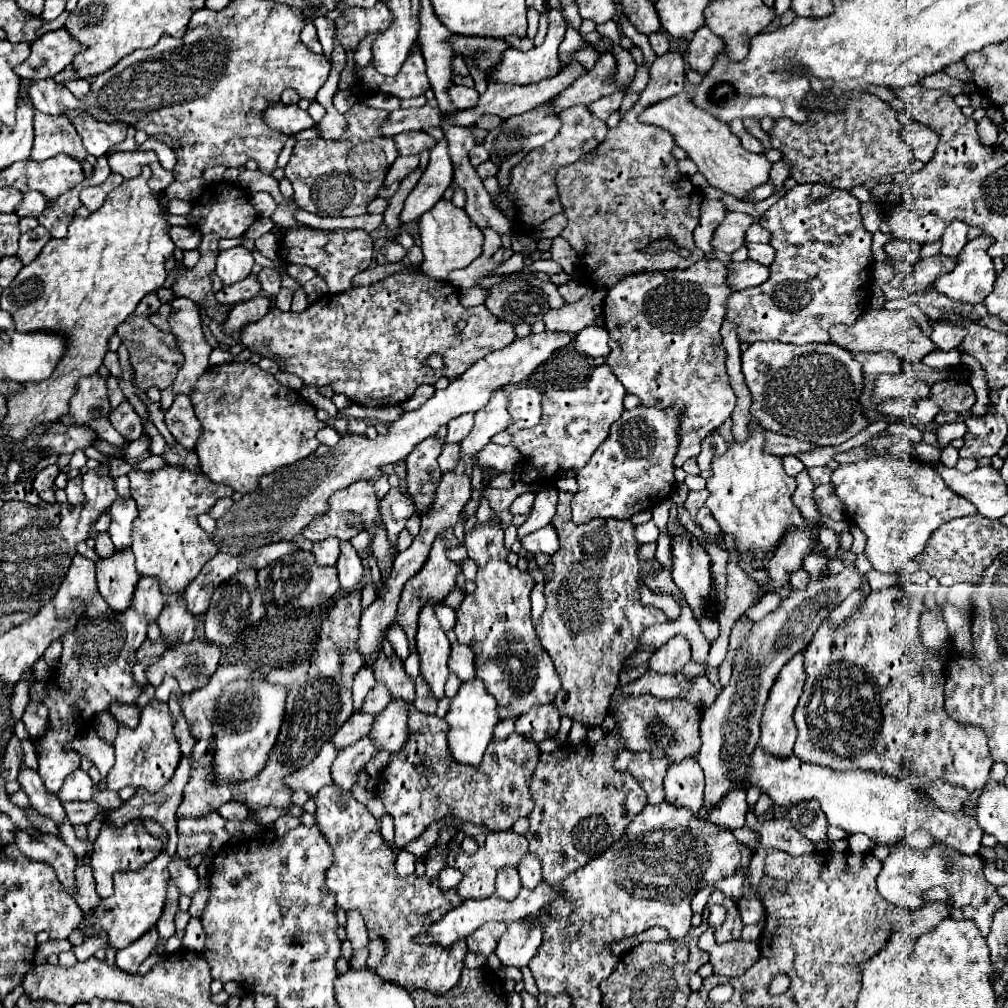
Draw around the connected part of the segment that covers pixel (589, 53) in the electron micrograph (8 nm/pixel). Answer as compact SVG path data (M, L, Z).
M568 24L568 30L566 30L566 40L560 44L560 56L562 56L562 64L564 68L570 66L572 62L580 62L584 64L586 72L594 68L594 64L598 62L598 56L602 52L598 48L594 48L594 44L586 42L580 32Z

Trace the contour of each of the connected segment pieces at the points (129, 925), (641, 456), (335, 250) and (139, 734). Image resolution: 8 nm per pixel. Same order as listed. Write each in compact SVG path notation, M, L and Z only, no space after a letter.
M160 852L152 862L148 862L142 870L136 872L116 872L114 876L114 896L102 900L96 908L94 918L90 920L96 930L108 932L108 944L116 950L126 948L140 936L144 936L150 928L156 926L158 918L162 916L164 902L166 902L166 888L168 888L168 864L172 856L168 852Z
M638 406L634 410L624 410L620 420L612 424L608 440L600 444L588 464L576 474L578 492L572 498L572 520L576 524L588 524L594 518L630 520L630 516L670 498L676 484L672 460L678 448L678 414L680 408L656 410Z
M286 198L286 202L278 204L278 208L272 214L272 222L278 228L284 228L282 238L278 242L278 258L284 264L302 264L310 266L318 272L320 278L328 284L332 294L340 294L352 286L352 278L366 270L372 262L374 256L374 244L372 238L366 230L354 228L354 230L320 230L320 228L310 228L294 218L294 212L300 206L296 204L294 198Z
M152 700L142 708L140 724L136 728L128 728L124 724L118 726L118 736L114 740L116 764L108 772L108 790L122 790L124 786L144 788L148 792L160 790L174 774L176 764L180 762L180 744L174 734L174 722L168 710L168 704L160 700Z

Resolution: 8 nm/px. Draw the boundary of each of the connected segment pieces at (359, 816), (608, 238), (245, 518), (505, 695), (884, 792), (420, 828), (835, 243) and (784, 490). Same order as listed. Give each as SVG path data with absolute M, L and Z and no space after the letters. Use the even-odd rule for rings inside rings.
M336 784L324 786L314 796L314 802L316 826L334 852L334 864L326 872L326 890L336 896L338 908L358 910L362 914L370 934L366 968L382 980L396 982L408 990L428 990L438 996L452 990L464 968L464 956L468 952L466 940L444 948L440 944L418 942L418 934L426 932L446 912L462 904L456 888L442 890L438 878L428 880L428 876L418 874L398 876L394 868L396 854L382 838L380 822L348 790Z
M666 52L664 56L658 56L650 68L650 82L640 94L640 100L622 116L618 126L608 130L608 136L596 148L594 158L582 156L578 162L560 168L556 174L560 202L568 218L568 226L560 236L574 248L580 266L584 268L584 276L592 276L588 280L600 288L612 288L626 274L688 268L704 258L704 252L692 238L704 196L686 186L690 184L686 182L690 176L680 174L678 170L678 160L672 154L676 142L670 132L640 122L642 110L668 96L680 94L684 82L682 54ZM658 240L672 240L676 246L690 248L692 258L680 260L680 256L670 250L646 254L646 248Z
M550 330L516 338L510 346L490 352L482 360L474 362L468 372L464 372L464 376L450 380L448 388L436 390L436 394L418 410L404 412L400 420L390 424L386 436L376 436L374 440L370 440L358 434L344 434L334 448L320 444L318 450L312 452L312 456L288 468L272 472L270 486L260 486L254 492L244 494L240 502L234 502L232 508L216 520L212 542L220 548L220 552L240 554L276 540L290 540L302 534L302 530L312 520L320 520L326 516L328 500L336 490L348 488L356 480L370 480L380 468L406 458L418 442L434 436L442 424L448 424L452 418L458 418L462 414L478 412L488 404L494 392L502 390L502 386L528 380L534 374L536 366L540 366L556 348L562 348L570 342L572 336L568 332Z
M494 514L490 520L478 522L472 530L466 532L464 546L468 550L468 556L476 562L478 574L476 590L472 594L466 594L462 606L456 610L454 632L458 636L458 642L468 644L476 652L476 676L482 678L488 692L492 692L492 696L500 700L500 720L520 716L528 712L532 704L552 702L560 688L560 678L554 670L552 658L542 648L530 622L530 592L534 588L534 578L530 576L530 572L522 572L516 566L508 564L508 548L504 546L504 528L500 518Z
M756 746L752 754L752 776L748 776L748 786L758 786L778 806L792 806L800 800L818 798L820 808L824 810L830 824L842 828L848 834L862 832L878 844L896 844L916 830L928 830L936 844L944 844L946 848L960 854L978 854L984 834L974 816L970 816L964 808L956 814L944 812L928 794L922 796L920 792L914 792L900 778L866 770L838 772L826 766L804 762L796 756L790 756L788 760L776 760L766 752L760 752L760 746ZM964 822L968 822L968 828L962 828Z
M412 710L410 728L412 736L404 748L392 754L390 764L380 776L380 784L376 784L378 798L384 802L386 812L394 816L396 848L406 848L406 844L416 840L432 822L446 814L468 820L488 832L510 830L518 818L528 816L528 810L532 810L528 776L532 776L532 768L538 764L540 755L538 744L533 740L516 732L506 740L492 740L482 764L470 770L468 764L458 764L452 758L446 720Z
M796 184L788 190L772 208L764 212L758 220L766 230L772 232L770 246L776 250L776 258L770 266L770 280L756 288L734 292L728 298L728 316L738 324L740 342L756 340L780 340L794 344L808 342L830 342L828 330L836 324L852 326L862 314L862 304L866 298L868 272L872 264L870 232L864 230L858 214L858 198L848 190L832 188L828 184Z
M750 418L748 438L744 442L732 440L724 454L714 456L710 468L712 476L706 480L706 488L710 490L706 506L712 510L722 532L736 538L736 550L754 552L754 562L758 568L764 566L764 550L774 550L790 524L804 526L800 510L792 504L796 482L784 472L780 456L764 452L764 444L766 430L754 418Z

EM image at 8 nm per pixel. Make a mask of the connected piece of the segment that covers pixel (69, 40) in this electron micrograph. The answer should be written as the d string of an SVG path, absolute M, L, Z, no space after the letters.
M66 28L46 32L32 44L32 52L20 68L16 68L16 74L32 76L34 80L44 80L56 76L56 72L62 72L62 68L70 66L74 56L82 52L86 46L72 38L72 34Z

